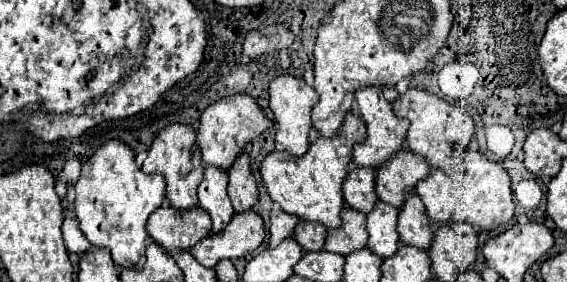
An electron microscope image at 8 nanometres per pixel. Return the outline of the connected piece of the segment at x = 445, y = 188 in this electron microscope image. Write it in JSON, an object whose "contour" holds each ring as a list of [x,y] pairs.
{"contour":[[[465,152],[463,158],[465,174],[455,178],[455,174],[443,174],[439,170],[431,170],[431,178],[425,178],[417,188],[417,196],[425,204],[427,216],[435,224],[451,224],[453,222],[467,222],[481,230],[493,230],[511,222],[515,216],[515,204],[511,194],[511,180],[509,174],[495,162],[487,160],[483,152]]]}

